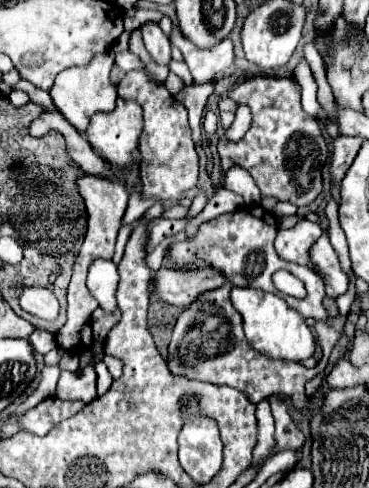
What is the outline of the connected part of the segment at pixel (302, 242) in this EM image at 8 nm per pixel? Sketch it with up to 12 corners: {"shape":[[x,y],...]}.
{"shape":[[298,221],[280,229],[276,253],[286,261],[310,267],[310,245],[322,235],[318,223]]}

